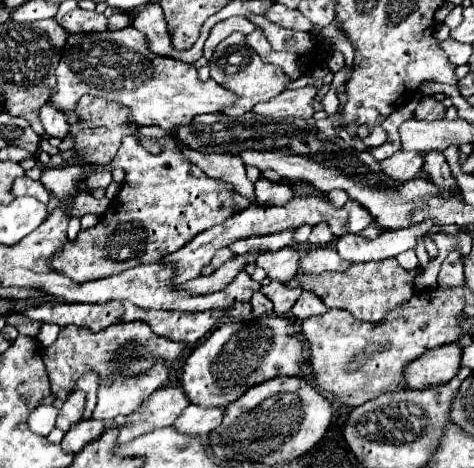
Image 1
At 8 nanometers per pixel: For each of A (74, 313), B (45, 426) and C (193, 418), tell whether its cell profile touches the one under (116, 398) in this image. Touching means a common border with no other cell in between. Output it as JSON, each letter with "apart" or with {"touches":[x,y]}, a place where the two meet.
{"A":"apart","B":"apart","C":"apart"}

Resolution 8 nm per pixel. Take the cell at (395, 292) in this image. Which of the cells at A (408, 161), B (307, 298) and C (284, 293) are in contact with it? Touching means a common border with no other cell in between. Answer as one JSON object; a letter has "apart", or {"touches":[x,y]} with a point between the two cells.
{"A":"apart","B":{"touches":[318,295]},"C":{"touches":[293,287]}}

